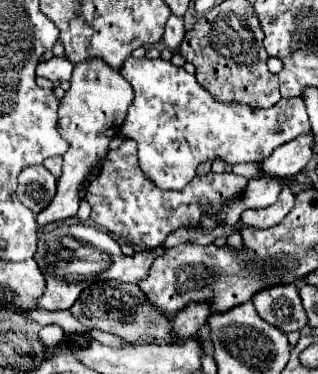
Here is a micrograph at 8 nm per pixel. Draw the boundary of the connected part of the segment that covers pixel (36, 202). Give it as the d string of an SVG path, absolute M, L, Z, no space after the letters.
M43 165L25 167L19 175L17 197L25 207L29 207L37 215L55 197L55 185L57 179Z

